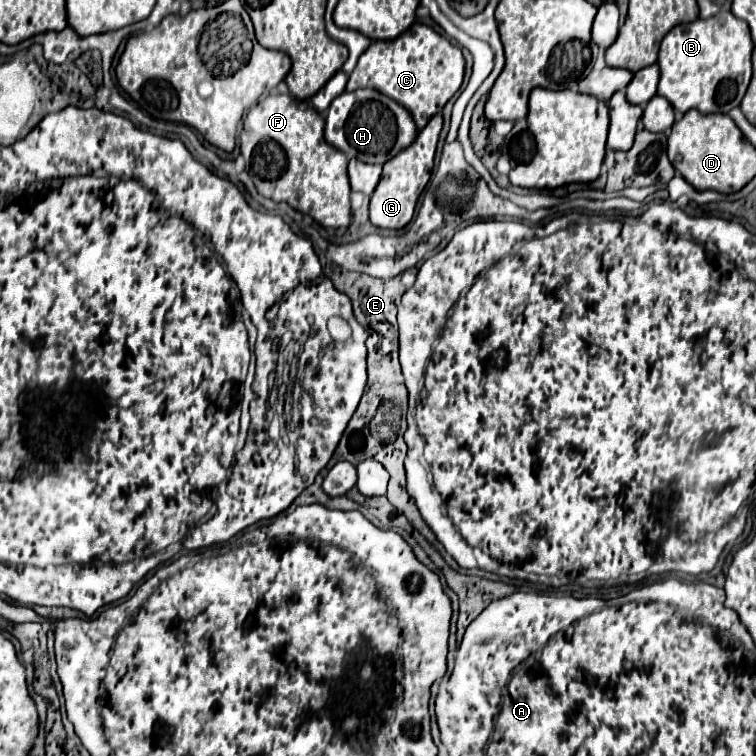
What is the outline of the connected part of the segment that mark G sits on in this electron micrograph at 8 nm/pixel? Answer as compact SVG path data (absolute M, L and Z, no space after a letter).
M435 114L435 118L431 118L431 122L417 134L413 144L407 146L405 150L401 150L395 158L391 158L383 166L383 178L379 180L379 186L377 186L375 194L371 196L371 204L369 204L369 218L375 226L379 226L379 228L405 228L411 222L411 218L415 214L417 200L431 178L441 128L443 128L443 116Z

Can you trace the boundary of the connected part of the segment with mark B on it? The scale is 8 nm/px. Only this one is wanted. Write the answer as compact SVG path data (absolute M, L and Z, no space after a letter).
M719 12L707 20L675 26L661 42L659 50L659 96L667 98L681 114L695 108L703 114L723 112L739 106L751 82L753 40L747 22L735 18L733 12Z

